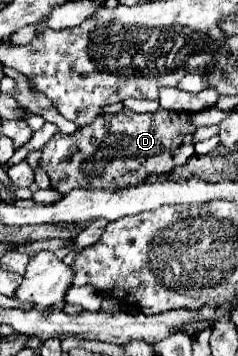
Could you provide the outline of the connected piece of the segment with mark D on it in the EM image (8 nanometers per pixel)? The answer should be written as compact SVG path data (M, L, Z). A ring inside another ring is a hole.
M123 109L115 115L101 115L91 125L77 129L73 135L53 135L41 149L39 167L49 175L51 187L61 195L81 187L105 187L119 191L121 187L133 187L143 183L151 173L169 173L173 165L173 153L181 147L183 135L193 133L187 113L175 113L159 109L155 113L133 113Z

